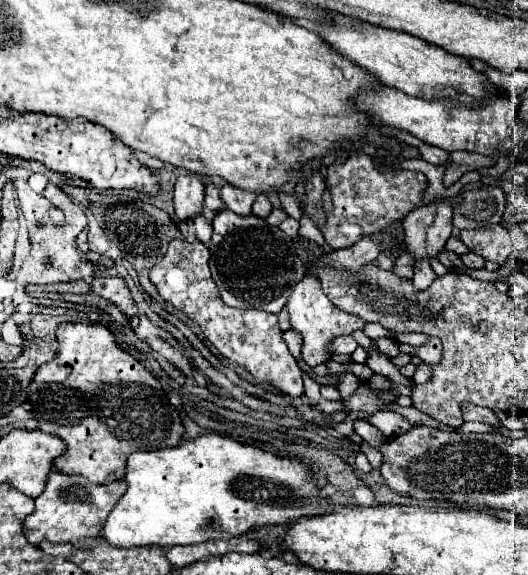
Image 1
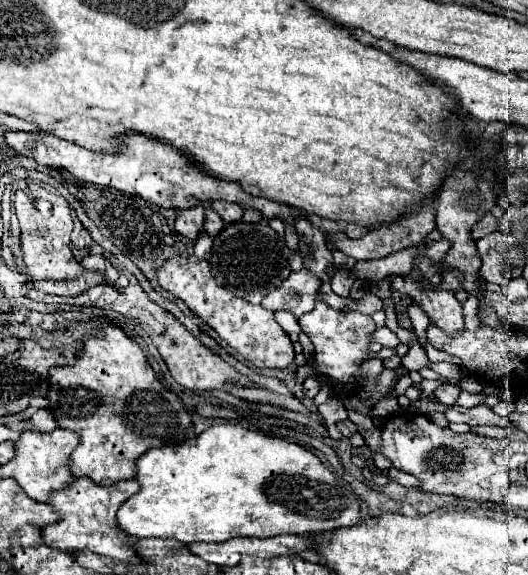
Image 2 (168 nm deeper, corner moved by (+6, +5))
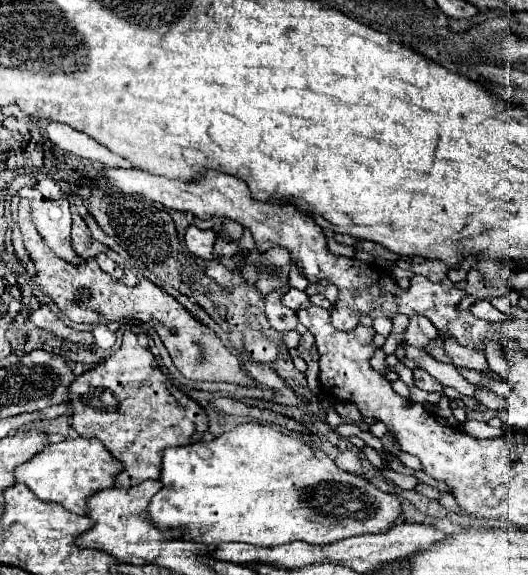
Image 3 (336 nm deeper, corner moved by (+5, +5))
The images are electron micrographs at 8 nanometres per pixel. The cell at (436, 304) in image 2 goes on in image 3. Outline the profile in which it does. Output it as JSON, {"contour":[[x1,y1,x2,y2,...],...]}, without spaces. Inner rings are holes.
{"contour":[[440,335,440,341,444,345,446,355,452,359,456,367,468,367,476,371,486,371,488,363,484,357,484,351,480,347,462,347,456,337,450,335]]}

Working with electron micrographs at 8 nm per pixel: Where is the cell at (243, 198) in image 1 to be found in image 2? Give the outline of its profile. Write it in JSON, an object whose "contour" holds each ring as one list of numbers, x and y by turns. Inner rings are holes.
{"contour":[[217,201,217,203,211,203,213,209,221,215,221,219,225,223,237,223,241,217,243,217,243,209,235,203,225,203,225,201]]}

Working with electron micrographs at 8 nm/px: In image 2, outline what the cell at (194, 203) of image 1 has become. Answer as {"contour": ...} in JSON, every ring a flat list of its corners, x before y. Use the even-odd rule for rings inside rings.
{"contour":[[197,203,195,207,187,209,187,211,177,211,177,221,175,221,175,229,177,233,181,233,183,237,195,241,197,235,203,231,203,223,205,223,205,209,201,203]]}

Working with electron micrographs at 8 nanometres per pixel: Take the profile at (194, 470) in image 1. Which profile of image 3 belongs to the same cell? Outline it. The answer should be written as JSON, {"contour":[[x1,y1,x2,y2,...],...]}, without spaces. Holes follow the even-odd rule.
{"contour":[[258,423,236,425,212,441,168,447,162,455,160,481,162,489,148,503,152,525,160,531,176,531,182,541,202,545,224,541,244,541,258,547,274,547,290,541,320,545,362,533,382,533,382,529,390,529,392,521,400,517,400,501,394,495,382,493,362,477,338,469,320,449,312,449,300,439]]}

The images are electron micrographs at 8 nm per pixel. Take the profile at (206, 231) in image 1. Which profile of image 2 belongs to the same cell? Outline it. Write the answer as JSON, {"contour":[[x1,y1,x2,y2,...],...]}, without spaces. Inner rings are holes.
{"contour":[[201,233,201,235,197,237,197,241,195,241,195,257,197,257,197,259,205,259,207,253,209,253,209,249,211,249,211,245,213,245,211,237,209,237,207,233]]}

